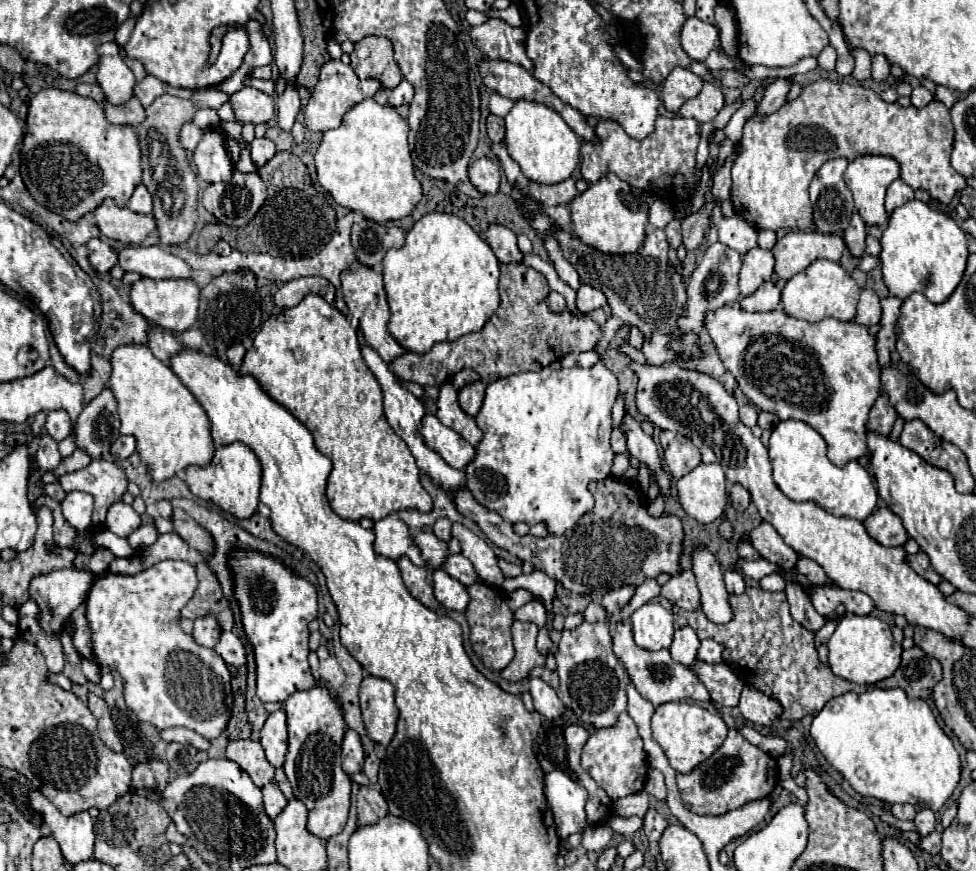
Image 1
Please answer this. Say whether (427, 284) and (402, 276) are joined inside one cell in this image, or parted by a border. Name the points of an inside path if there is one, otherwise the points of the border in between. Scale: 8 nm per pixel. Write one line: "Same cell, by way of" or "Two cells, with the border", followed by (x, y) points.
Same cell, by way of (414, 288)

